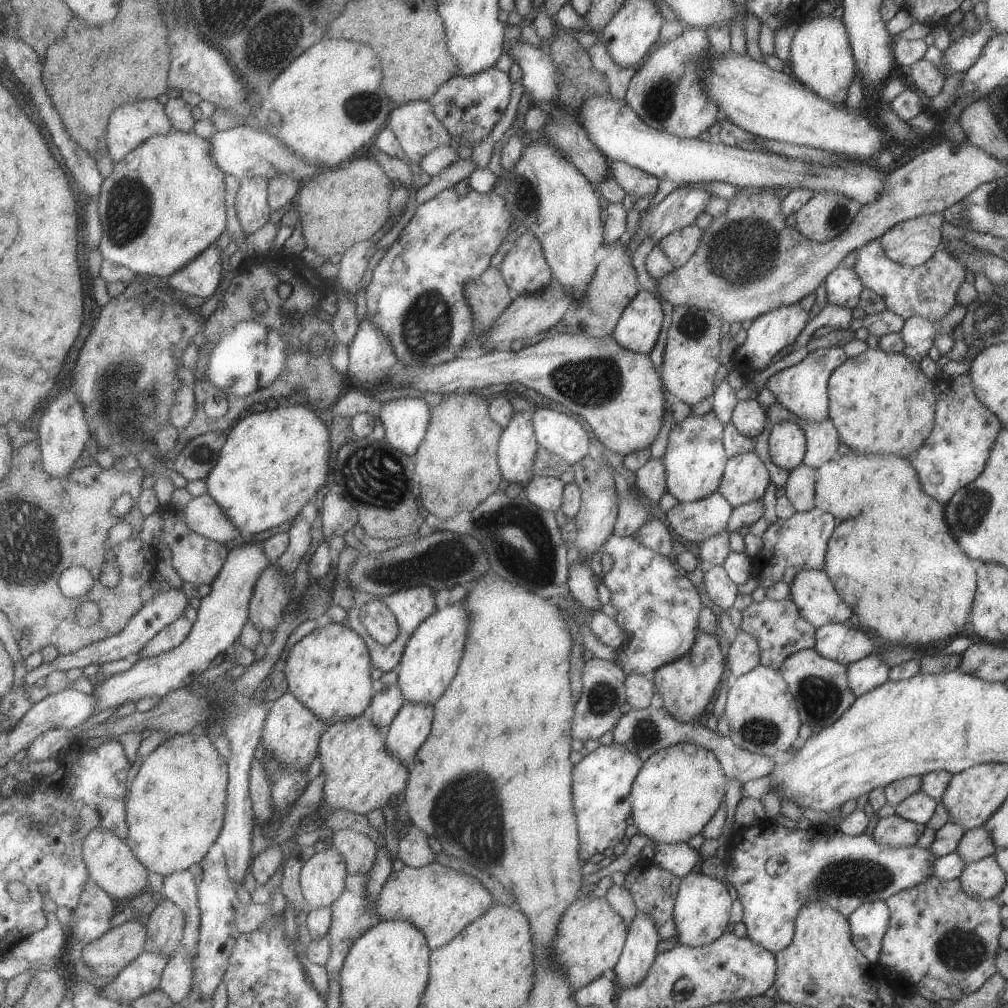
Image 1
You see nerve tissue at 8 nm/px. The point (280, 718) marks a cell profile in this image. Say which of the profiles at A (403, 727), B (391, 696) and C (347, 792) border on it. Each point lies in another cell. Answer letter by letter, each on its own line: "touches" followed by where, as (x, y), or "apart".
A: apart
B: apart
C: touches (319, 745)

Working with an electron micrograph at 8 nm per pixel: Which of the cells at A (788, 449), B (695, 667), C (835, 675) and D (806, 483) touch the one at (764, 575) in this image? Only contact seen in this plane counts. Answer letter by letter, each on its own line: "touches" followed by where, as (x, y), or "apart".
A: apart
B: apart
C: apart
D: touches (804, 510)

